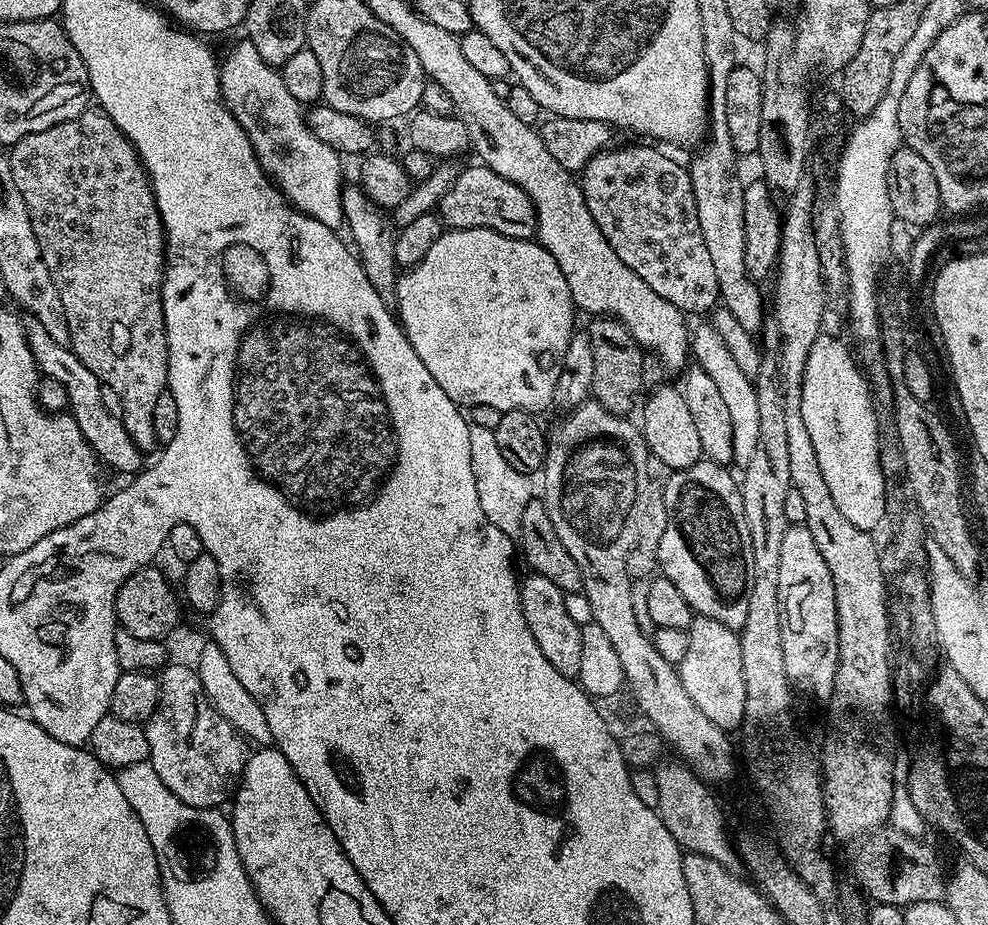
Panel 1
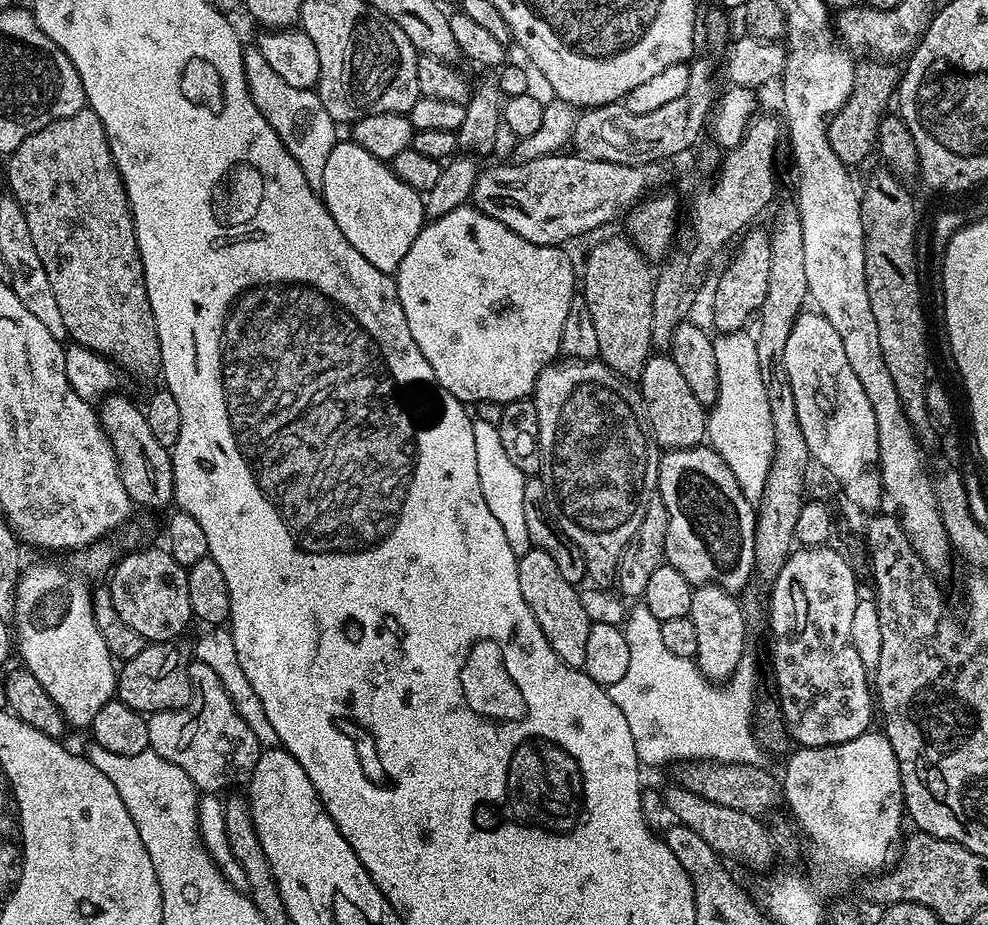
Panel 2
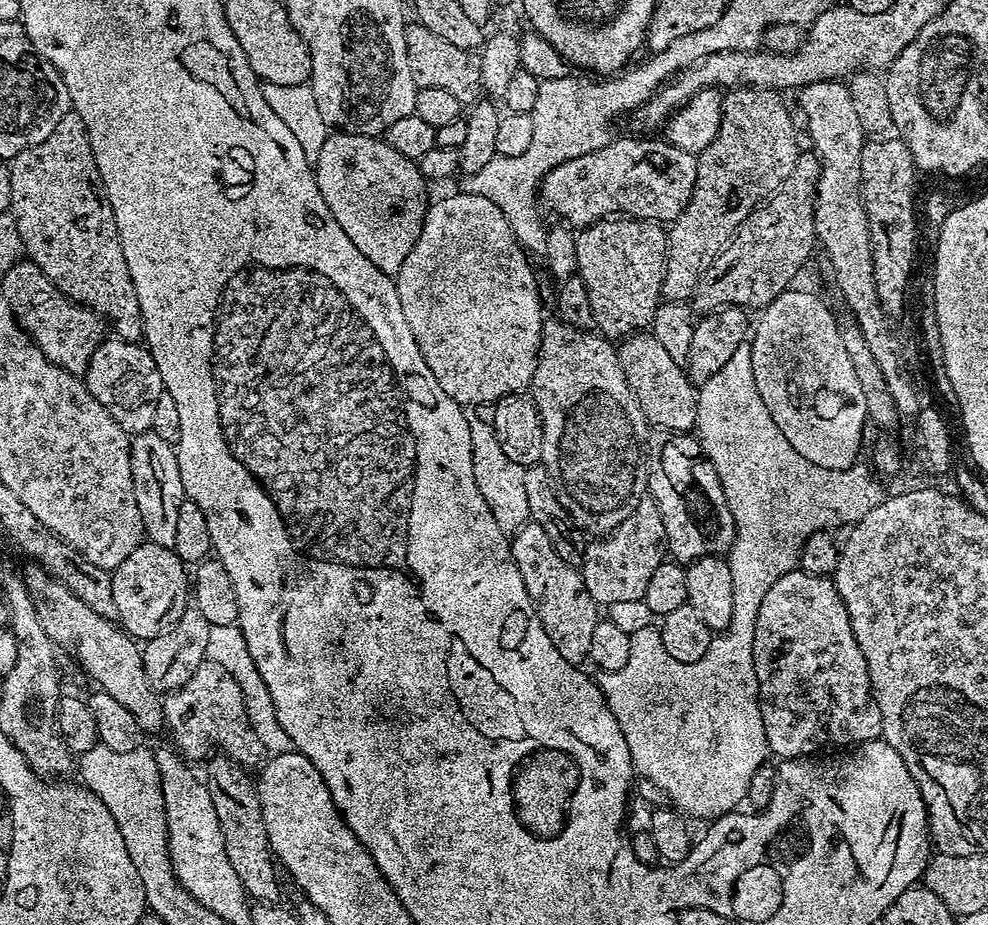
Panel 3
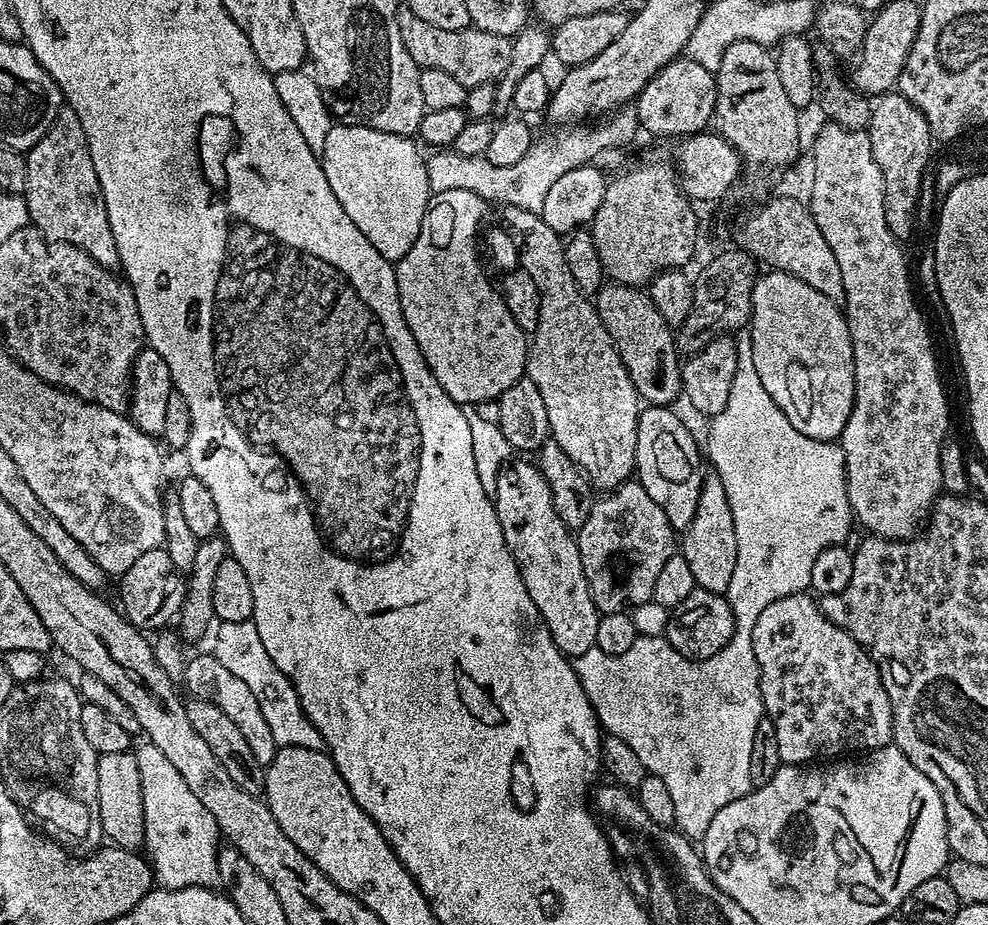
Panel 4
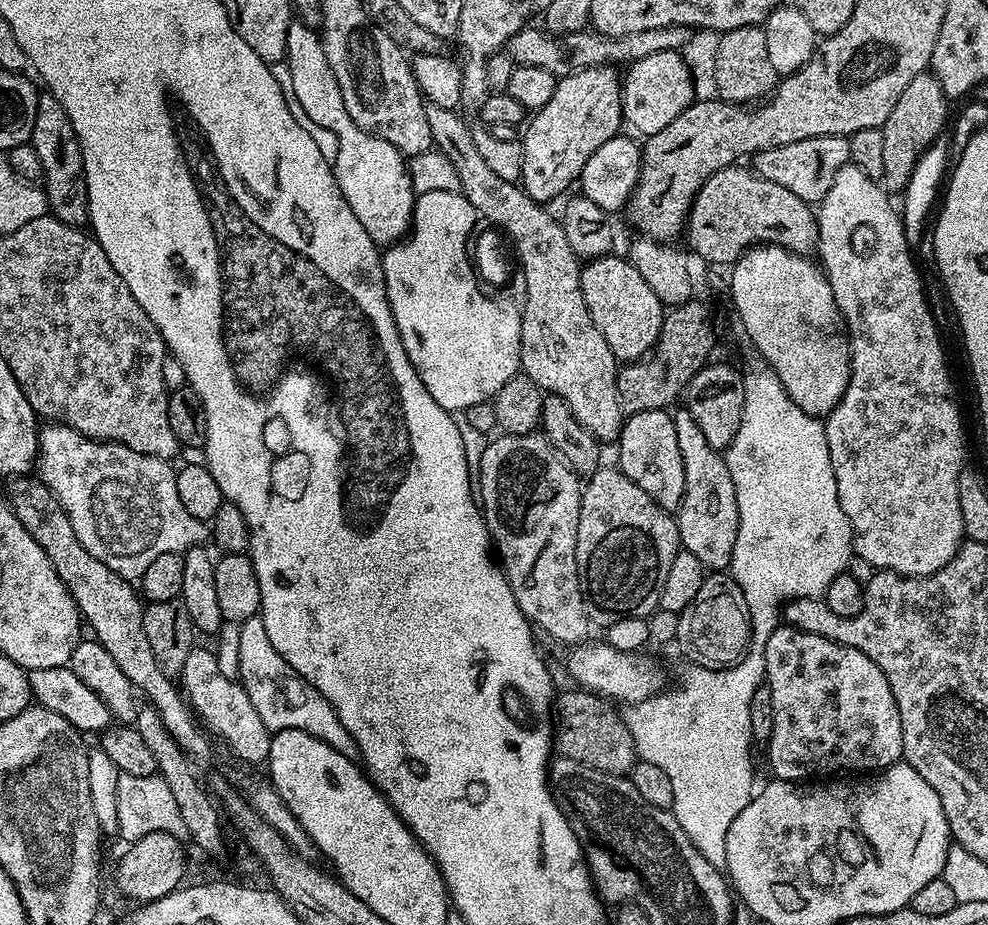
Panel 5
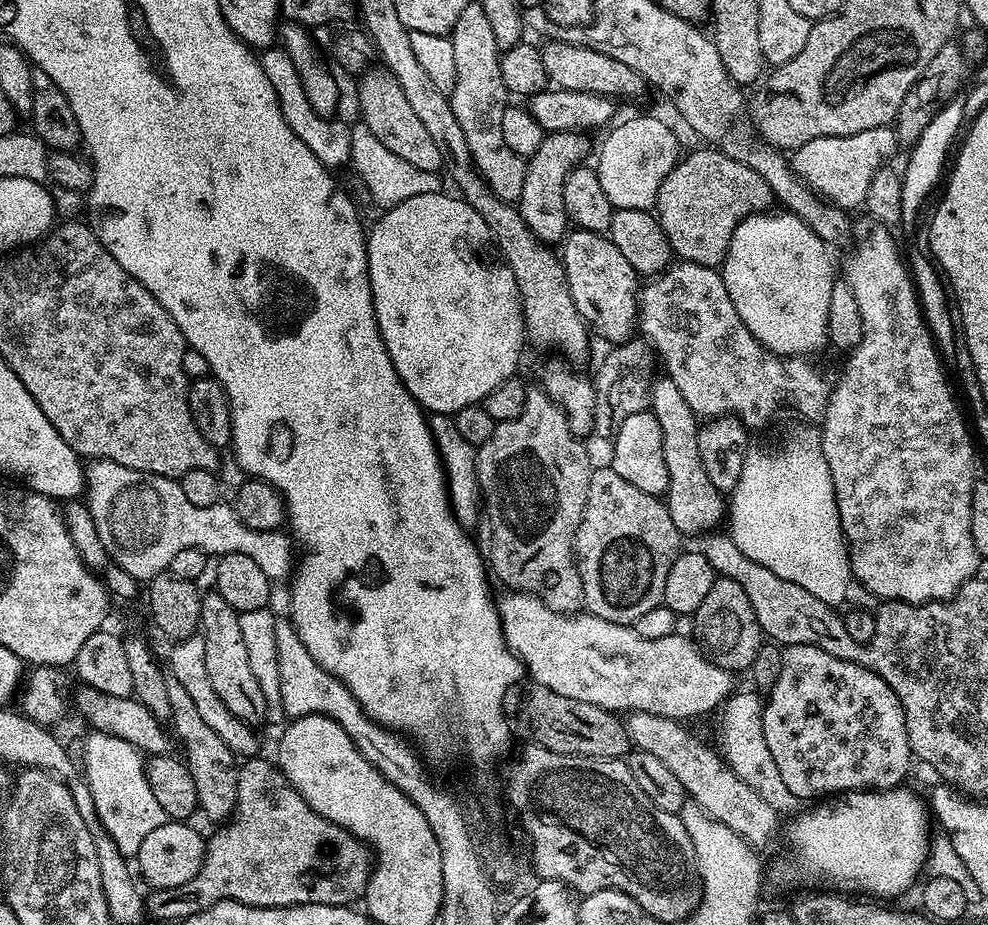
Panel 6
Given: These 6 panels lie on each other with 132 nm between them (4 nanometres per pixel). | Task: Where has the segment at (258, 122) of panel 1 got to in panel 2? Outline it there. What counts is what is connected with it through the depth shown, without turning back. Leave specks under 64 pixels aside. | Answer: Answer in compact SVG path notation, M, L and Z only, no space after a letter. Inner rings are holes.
M259 46L245 47L244 69L248 89L254 98L254 106L262 110L266 122L274 126L274 134L282 138L286 150L290 150L298 166L302 166L302 174L306 174L308 185L319 190L322 186L322 174L326 171L326 158L330 158L330 150L334 150L334 146L338 143L337 121L332 120L326 106L322 106L319 91L289 86L269 66L266 58L262 58Z

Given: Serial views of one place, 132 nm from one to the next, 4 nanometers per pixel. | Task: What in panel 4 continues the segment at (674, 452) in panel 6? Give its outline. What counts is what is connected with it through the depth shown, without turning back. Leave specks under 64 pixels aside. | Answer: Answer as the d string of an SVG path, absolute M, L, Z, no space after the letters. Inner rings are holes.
M715 474L705 475L702 494L698 494L698 510L694 510L690 526L683 529L678 552L686 558L694 573L697 588L727 593L730 577L734 574L734 562L738 562L738 538L734 534L734 514L730 514L726 490Z

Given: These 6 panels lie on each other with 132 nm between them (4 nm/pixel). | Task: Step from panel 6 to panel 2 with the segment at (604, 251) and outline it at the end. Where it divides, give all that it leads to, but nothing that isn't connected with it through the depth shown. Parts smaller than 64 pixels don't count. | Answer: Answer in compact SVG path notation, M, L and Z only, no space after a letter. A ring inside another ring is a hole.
M649 355L638 377L638 387L648 415L648 431L661 449L698 448L705 443L708 430L705 405L694 398L694 390L690 390L678 366L674 366L671 355Z

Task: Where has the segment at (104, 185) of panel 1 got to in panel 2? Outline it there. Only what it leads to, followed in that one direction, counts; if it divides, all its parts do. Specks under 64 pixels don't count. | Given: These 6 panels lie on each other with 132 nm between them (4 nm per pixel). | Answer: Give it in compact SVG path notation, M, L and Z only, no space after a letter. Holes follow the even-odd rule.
M87 106L79 108L74 114L70 114L61 120L50 122L50 126L42 126L22 146L18 146L15 152L7 157L8 160L8 188L10 196L16 200L18 206L23 208L26 216L27 229L30 230L31 241L38 252L38 257L42 260L42 266L45 267L46 274L49 275L50 286L53 287L55 301L58 302L59 313L65 323L67 335L75 343L82 347L90 348L108 357L113 364L119 366L125 372L133 372L136 376L152 376L160 372L160 343L158 342L158 330L150 310L150 298L146 294L144 285L144 271L142 270L142 258L138 250L136 241L136 231L132 221L132 211L126 198L126 190L122 178L116 169L114 158L110 154L110 140L106 130L102 126L102 118L94 114L94 110Z

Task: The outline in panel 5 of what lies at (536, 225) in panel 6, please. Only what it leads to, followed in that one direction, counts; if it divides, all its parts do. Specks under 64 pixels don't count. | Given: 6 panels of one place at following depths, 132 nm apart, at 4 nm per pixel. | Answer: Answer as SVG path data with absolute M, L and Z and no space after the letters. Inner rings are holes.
M606 64L557 79L550 102L542 106L523 129L524 161L520 167L519 183L534 202L547 205L548 200L559 201L569 191L567 188L579 181L586 162L590 162L590 154L621 131L625 123L624 107L620 101L621 83L621 73Z

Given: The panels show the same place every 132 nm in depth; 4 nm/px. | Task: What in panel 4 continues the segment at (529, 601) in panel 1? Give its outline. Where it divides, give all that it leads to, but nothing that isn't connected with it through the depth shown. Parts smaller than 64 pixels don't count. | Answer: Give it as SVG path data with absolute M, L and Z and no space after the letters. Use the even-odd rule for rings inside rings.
M513 459L505 464L498 474L494 493L498 522L502 526L506 546L522 574L522 582L526 586L534 606L538 606L538 614L544 619L544 625L550 630L552 641L559 646L565 656L575 658L586 654L586 650L595 648L598 638L598 622L602 613L596 608L594 598L588 589L575 535L564 525L562 518L558 518L558 510L554 510L552 491L546 478L535 463L527 464L524 460L527 459Z

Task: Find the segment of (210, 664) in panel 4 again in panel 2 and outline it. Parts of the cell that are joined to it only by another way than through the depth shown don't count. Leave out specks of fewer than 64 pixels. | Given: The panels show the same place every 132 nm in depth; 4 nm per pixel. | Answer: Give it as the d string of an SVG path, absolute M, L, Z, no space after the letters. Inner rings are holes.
M193 659L189 663L188 673L192 683L192 697L185 708L178 708L174 712L153 712L147 717L149 749L166 758L166 762L174 762L176 768L186 770L201 793L220 794L223 793L223 788L228 788L231 784L247 785L262 751L258 738L254 738L254 730L242 722L242 714L238 714L234 702L230 702L226 686L222 686L218 674L214 674L206 662Z

